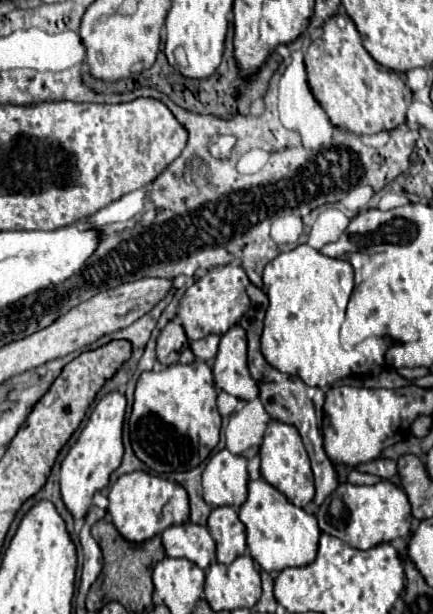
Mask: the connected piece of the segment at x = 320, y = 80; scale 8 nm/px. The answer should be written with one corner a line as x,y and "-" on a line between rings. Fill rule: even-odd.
331,17
323,25
321,39
309,45
309,51
305,55
305,67
307,83
335,127
361,137
379,131
393,131
405,123
409,101
403,93
403,79
395,71
383,69
365,51
359,31
351,19
347,19
345,29
339,29
335,25
335,17

